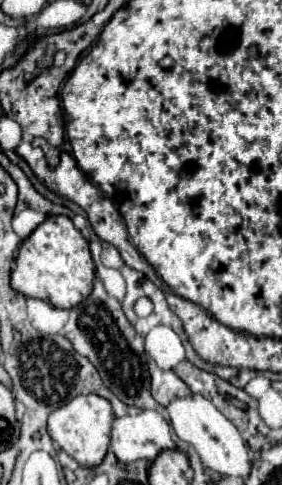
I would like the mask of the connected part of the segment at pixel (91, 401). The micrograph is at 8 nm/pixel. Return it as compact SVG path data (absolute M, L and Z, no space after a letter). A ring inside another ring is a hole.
M82 394L70 400L70 404L64 404L62 408L54 410L48 418L48 432L58 448L62 448L66 454L76 458L82 466L94 468L98 466L106 452L110 442L110 426L114 420L112 406L106 398L98 394Z

